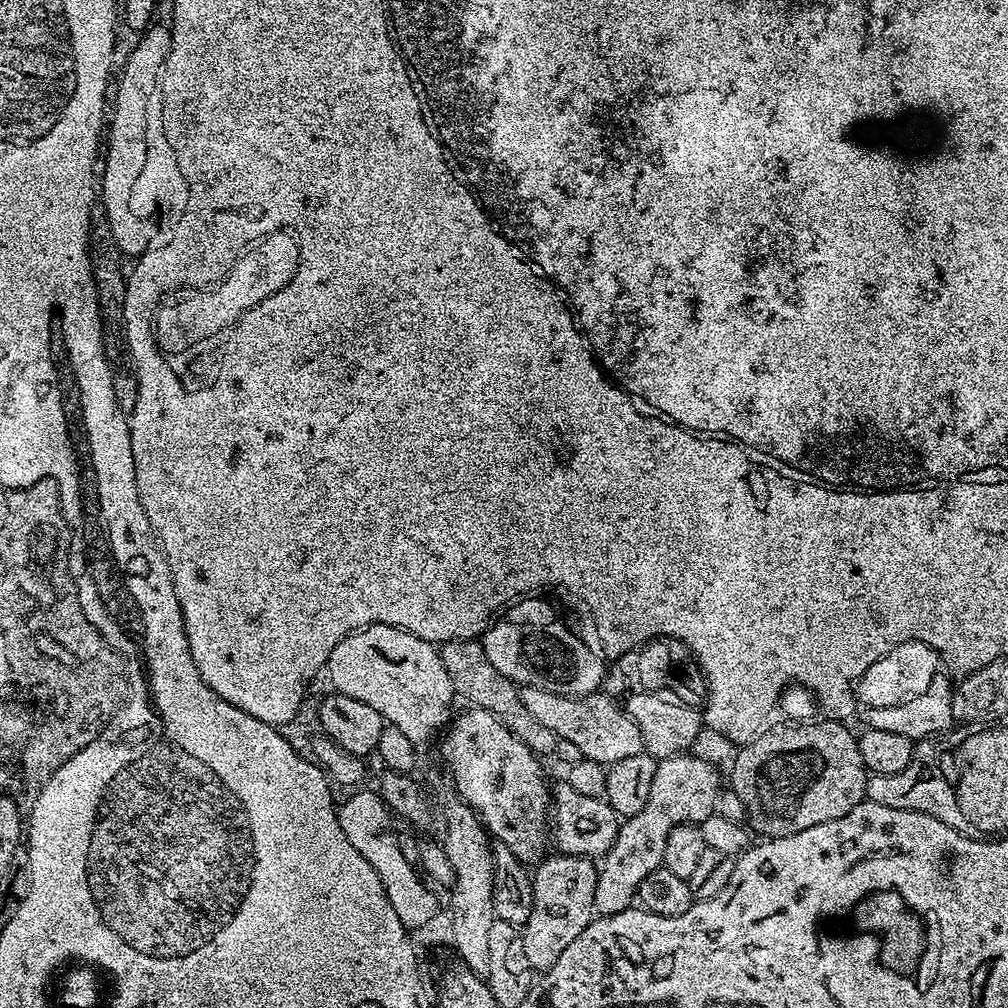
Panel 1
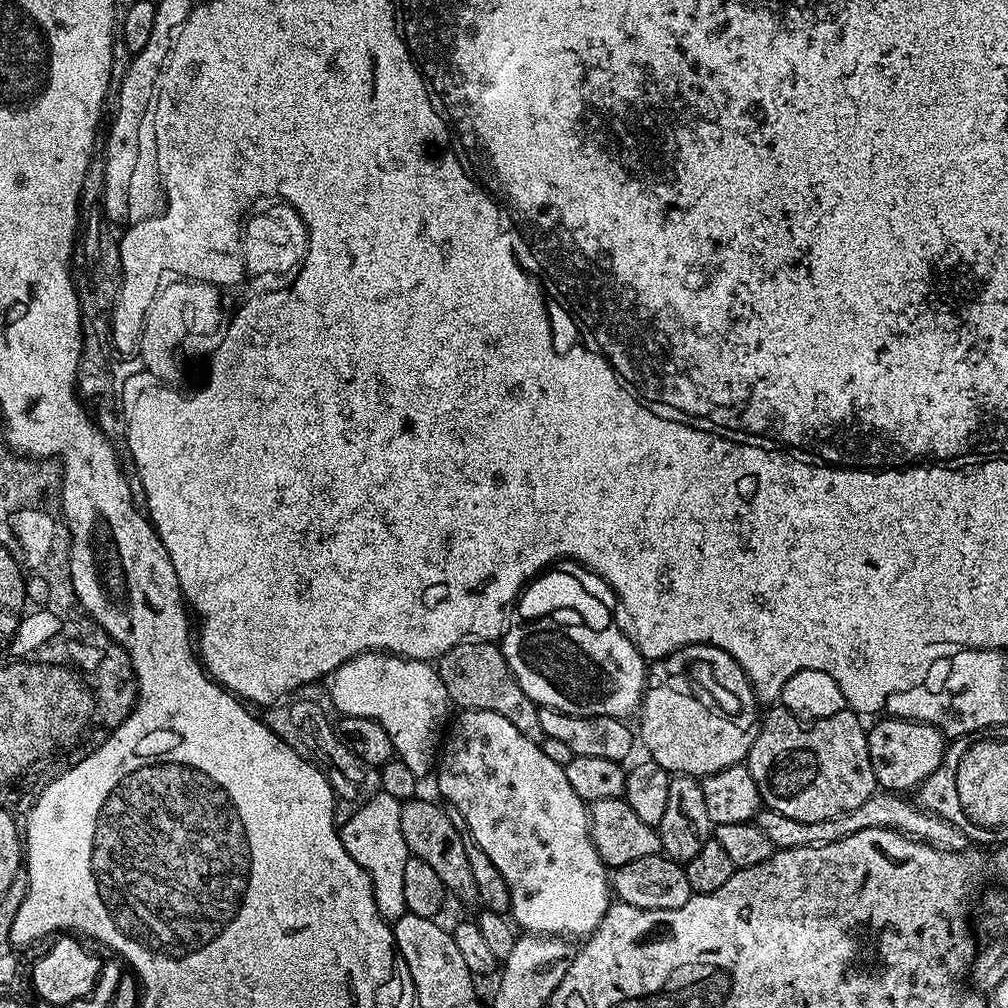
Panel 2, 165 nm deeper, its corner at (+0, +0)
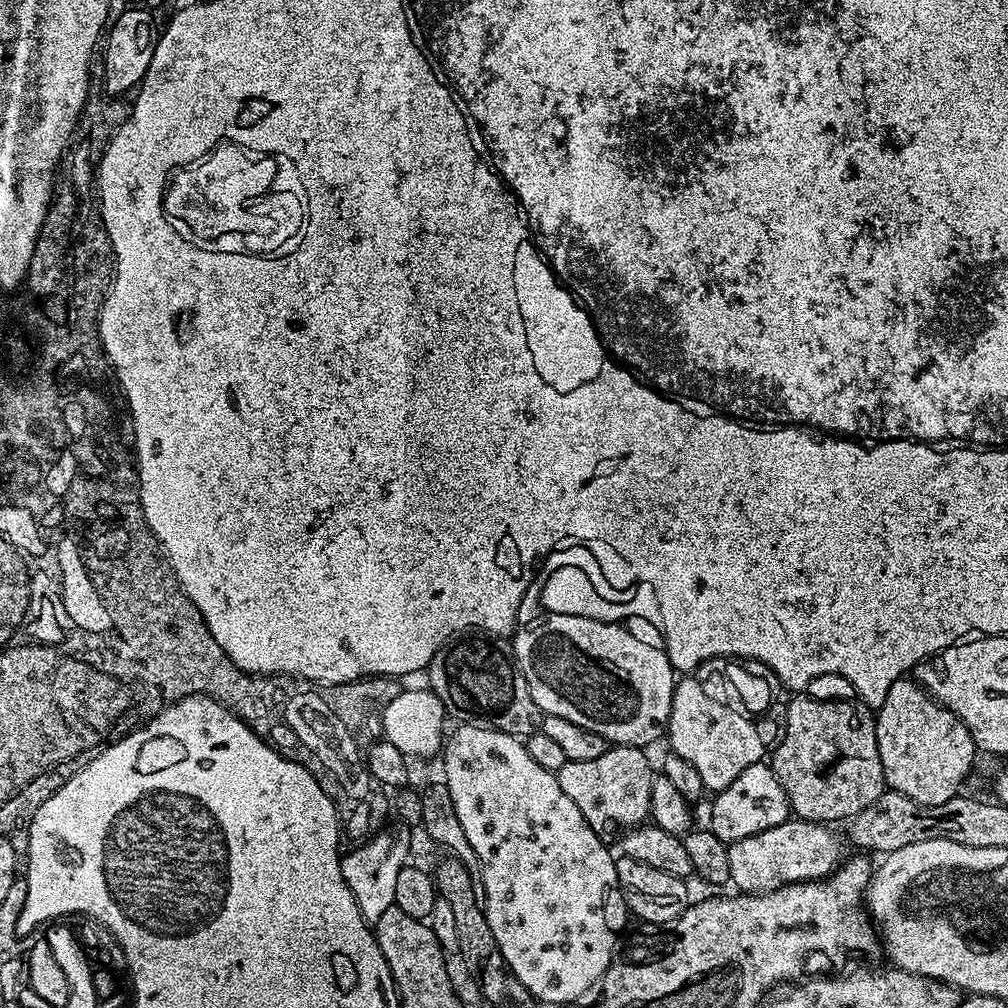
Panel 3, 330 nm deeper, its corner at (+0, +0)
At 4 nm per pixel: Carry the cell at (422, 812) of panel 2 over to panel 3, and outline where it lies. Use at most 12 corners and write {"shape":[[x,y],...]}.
{"shape":[[448,856],[432,877],[457,920],[458,953],[483,999],[502,1002],[508,971],[475,877]]}

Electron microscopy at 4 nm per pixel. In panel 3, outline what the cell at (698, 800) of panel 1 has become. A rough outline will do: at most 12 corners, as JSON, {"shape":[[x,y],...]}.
{"shape":[[764,762],[715,793],[710,830],[727,845],[790,816]]}

